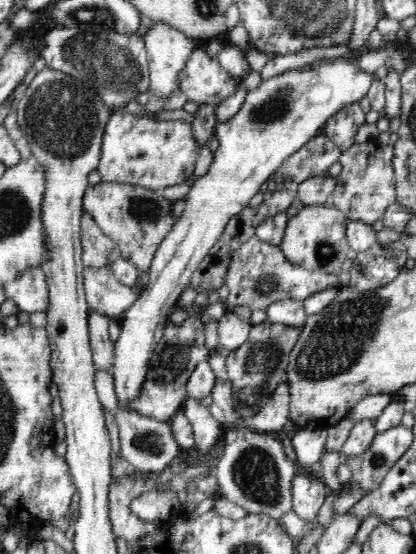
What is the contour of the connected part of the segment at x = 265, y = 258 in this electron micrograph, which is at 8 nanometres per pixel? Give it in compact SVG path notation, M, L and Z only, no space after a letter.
M256 236L232 251L230 260L231 265L224 278L229 295L223 302L229 310L237 305L250 307L251 310L265 309L279 300L304 300L324 289L342 288L338 274L333 275L320 270L311 272L302 266L293 264L283 255L280 246L267 243Z

